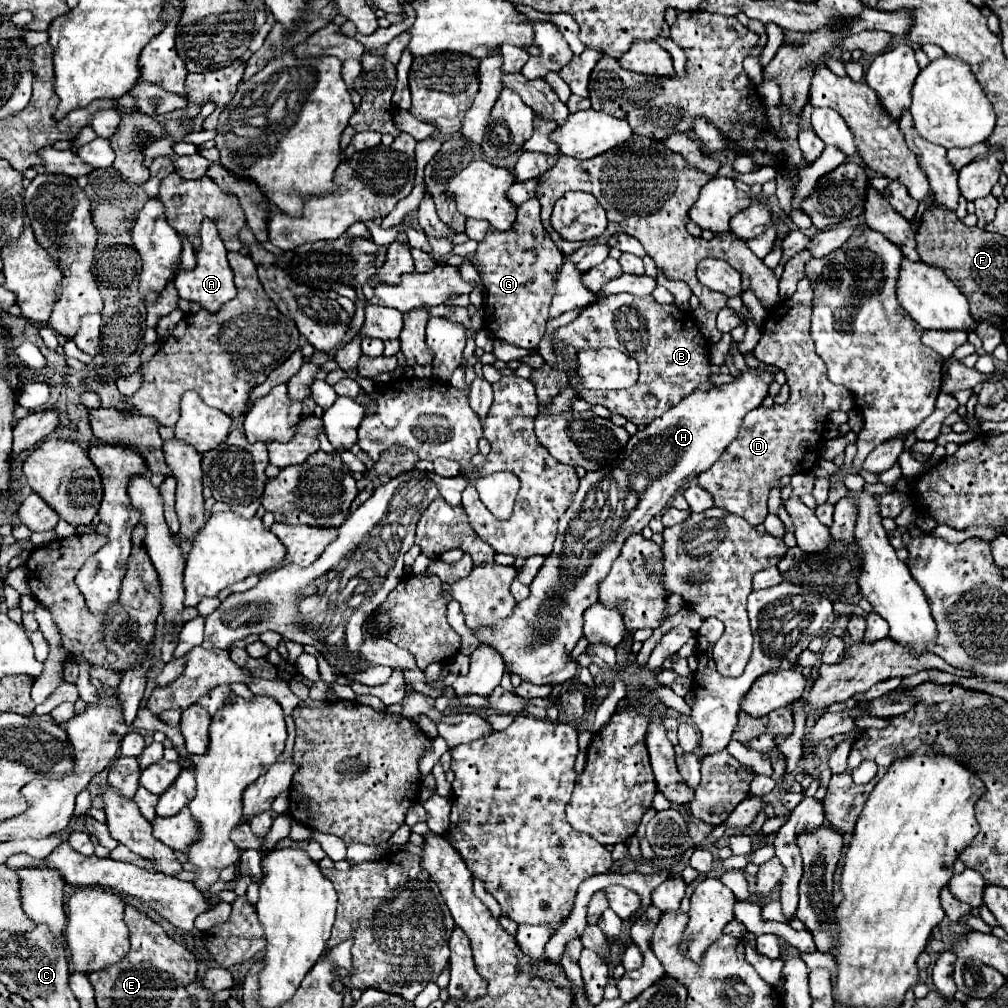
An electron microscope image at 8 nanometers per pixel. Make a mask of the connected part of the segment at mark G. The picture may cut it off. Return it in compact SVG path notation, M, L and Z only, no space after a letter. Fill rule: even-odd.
M538 198L526 200L518 206L518 218L512 230L500 232L488 228L484 240L478 244L476 260L480 262L480 280L486 286L484 326L494 338L514 346L532 350L544 336L549 307L555 294L556 272L565 261L540 222Z

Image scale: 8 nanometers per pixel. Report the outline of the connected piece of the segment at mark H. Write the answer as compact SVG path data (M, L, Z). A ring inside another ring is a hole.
M748 370L742 372L740 378L734 378L732 384L714 386L710 392L692 392L678 406L670 408L652 420L644 430L636 432L612 466L598 472L588 472L584 478L580 478L580 488L572 506L560 516L554 552L546 558L544 566L530 584L530 596L516 604L508 620L500 620L500 624L494 624L494 628L478 628L478 642L490 644L494 650L498 650L506 662L506 668L514 674L520 674L522 680L550 686L568 682L578 672L578 662L570 656L570 652L582 638L582 614L588 606L598 602L600 580L608 576L624 540L630 534L640 534L648 522L668 504L676 490L684 488L684 484L690 484L700 472L706 472L716 462L716 458L720 458L726 446L738 436L738 428L744 416L762 404L772 380L774 376L764 370ZM626 498L636 498L636 504L626 504Z

